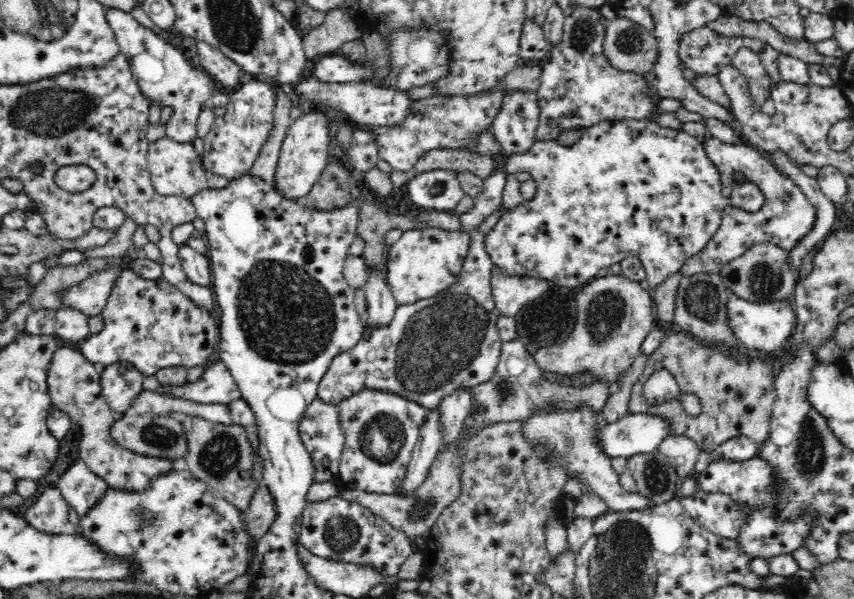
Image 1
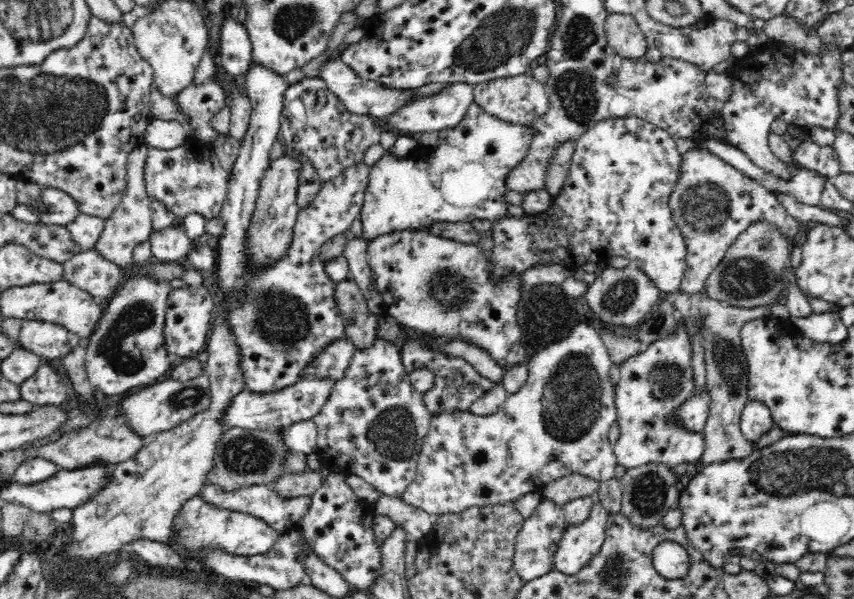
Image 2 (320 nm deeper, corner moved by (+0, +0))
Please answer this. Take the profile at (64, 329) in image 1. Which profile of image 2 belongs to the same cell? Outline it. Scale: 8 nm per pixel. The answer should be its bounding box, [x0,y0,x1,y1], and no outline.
[19,319,84,363]

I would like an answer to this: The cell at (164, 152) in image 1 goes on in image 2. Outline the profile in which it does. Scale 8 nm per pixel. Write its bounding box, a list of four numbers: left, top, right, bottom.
[145,143,229,220]

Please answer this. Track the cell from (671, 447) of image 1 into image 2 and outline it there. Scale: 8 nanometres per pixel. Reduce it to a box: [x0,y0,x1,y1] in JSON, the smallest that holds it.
[613,326,705,469]

